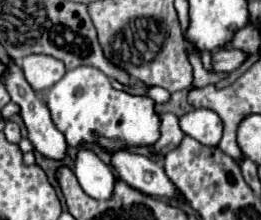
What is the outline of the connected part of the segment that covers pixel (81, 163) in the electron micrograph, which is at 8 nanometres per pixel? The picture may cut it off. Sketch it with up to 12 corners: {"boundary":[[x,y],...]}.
{"boundary":[[91,148],[77,150],[73,170],[91,198],[111,198],[115,176]]}

